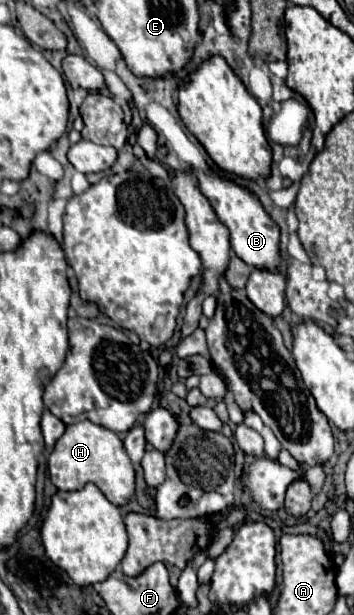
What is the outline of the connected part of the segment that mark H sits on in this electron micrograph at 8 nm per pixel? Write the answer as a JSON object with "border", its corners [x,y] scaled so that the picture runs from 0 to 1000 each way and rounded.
{"border":[[[251,683],[189,693],[178,712],[167,712],[138,741],[138,771],[144,784],[184,800],[229,797],[246,784],[263,784],[325,823],[359,820],[381,803],[381,764],[347,728],[347,715],[308,696]]]}

